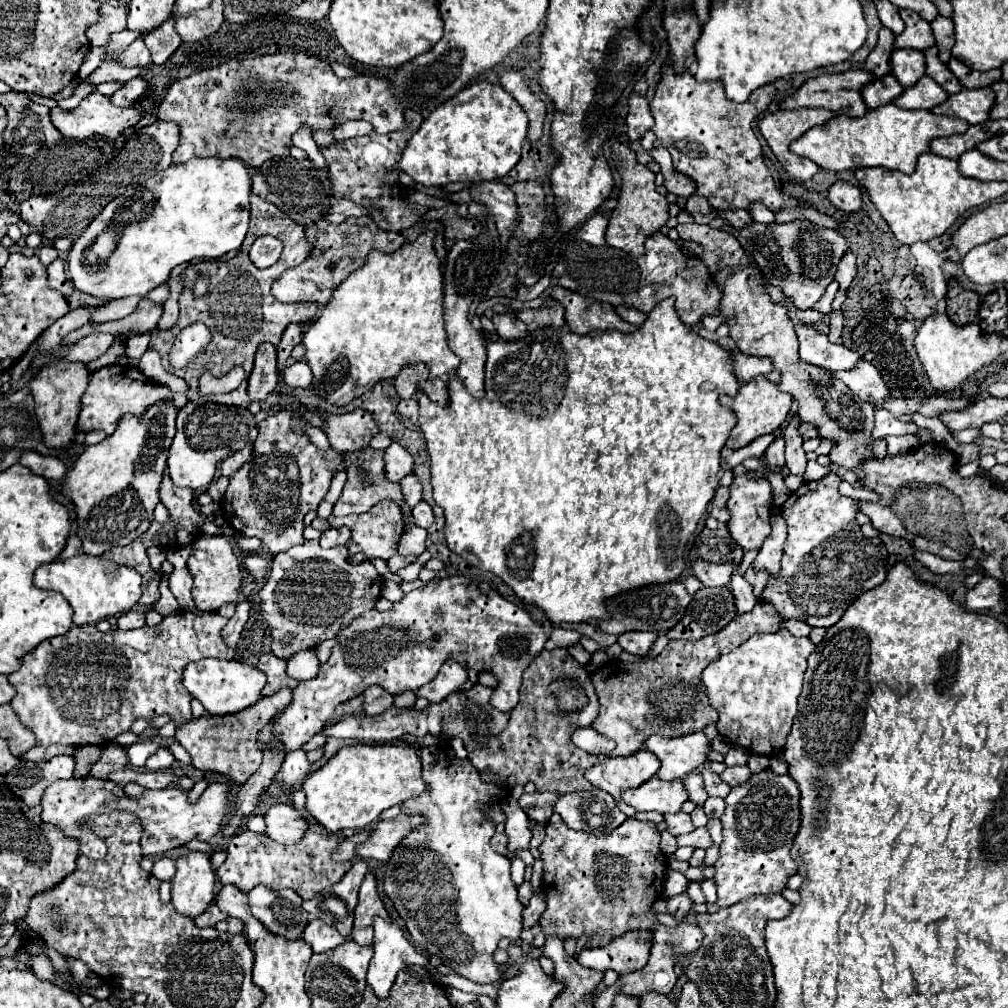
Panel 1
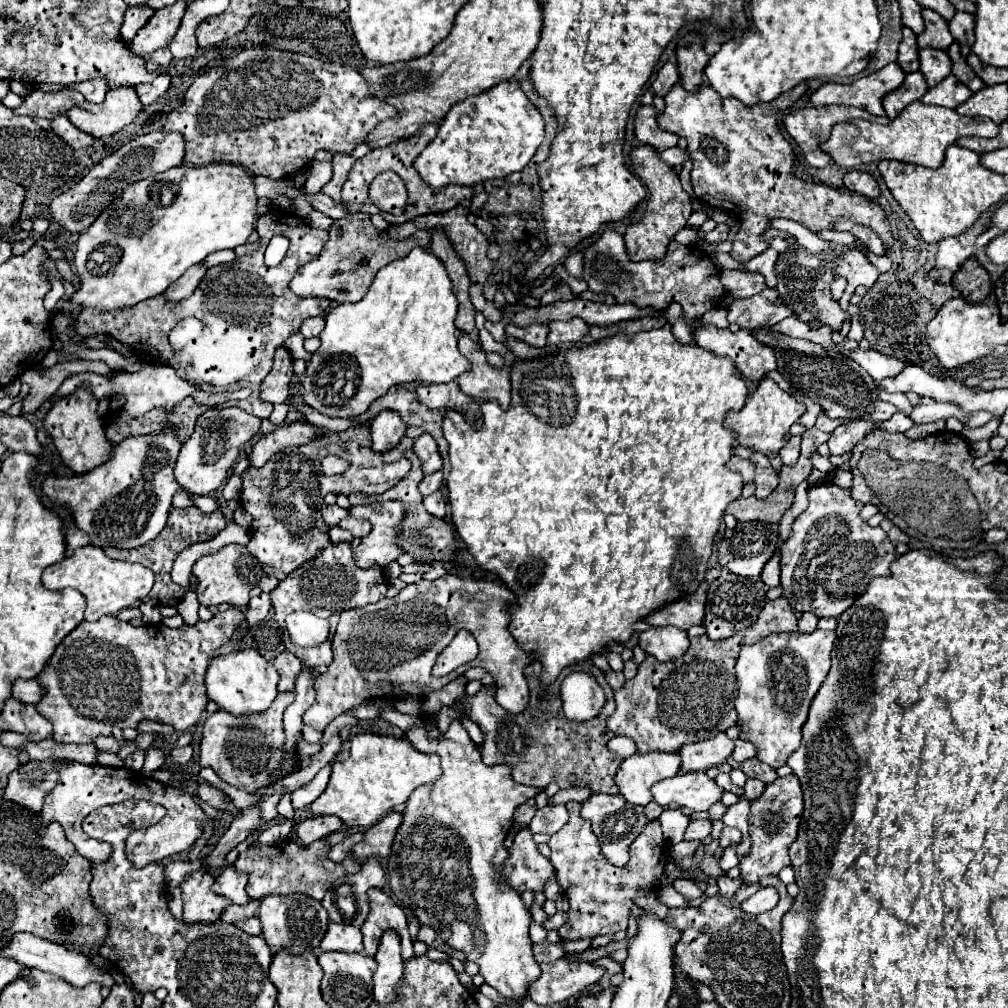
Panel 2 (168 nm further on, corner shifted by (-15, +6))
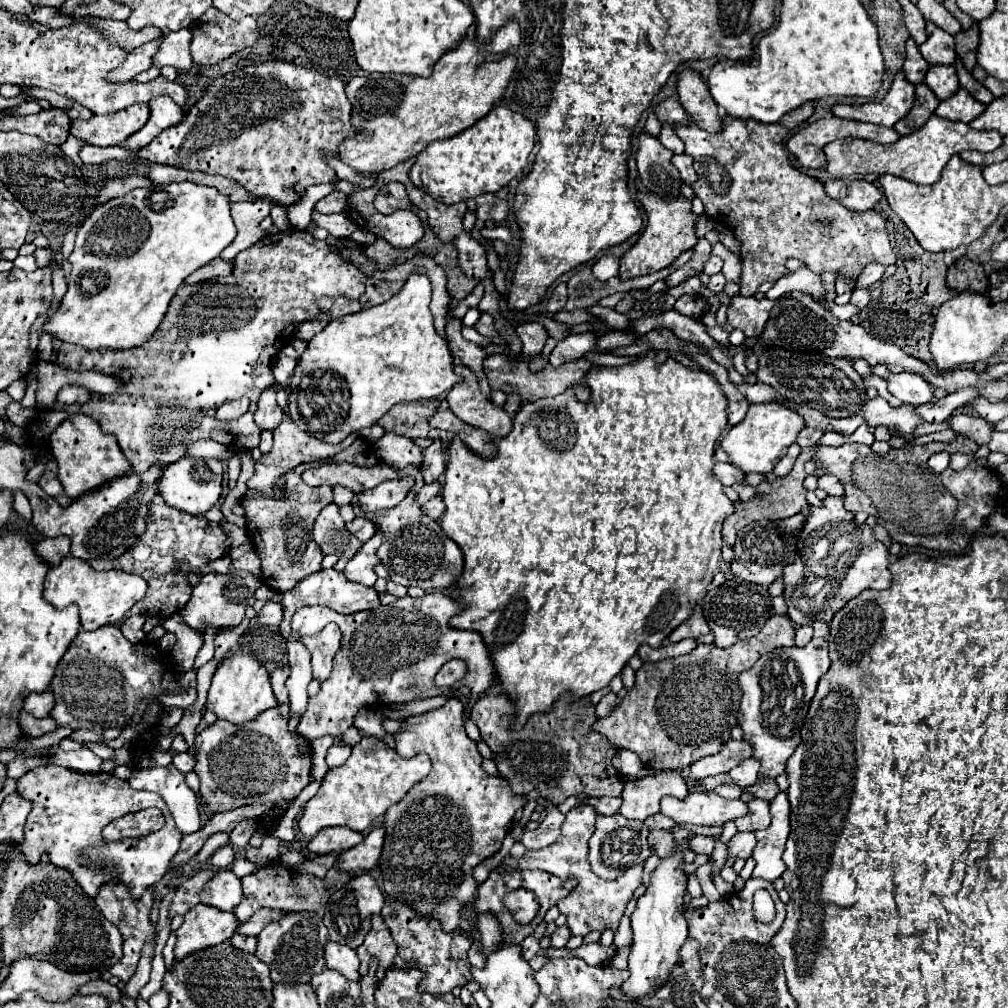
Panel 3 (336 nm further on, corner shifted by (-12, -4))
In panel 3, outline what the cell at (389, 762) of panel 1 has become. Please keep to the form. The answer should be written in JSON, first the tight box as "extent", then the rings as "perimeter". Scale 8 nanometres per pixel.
{"extent":[299,736,431,838],"perimeter":[[[363,736],[361,742],[353,746],[345,764],[331,768],[325,774],[319,792],[305,804],[305,812],[299,818],[299,830],[305,834],[305,838],[313,838],[327,826],[347,826],[355,832],[365,832],[393,804],[401,802],[413,784],[427,778],[431,768],[431,760],[425,754],[403,758],[389,748],[387,742],[373,736]]]}

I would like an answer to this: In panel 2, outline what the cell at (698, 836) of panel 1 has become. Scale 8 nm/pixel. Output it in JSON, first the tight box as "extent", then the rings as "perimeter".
{"extent":[720,826,742,850],"perimeter":[[[724,826],[724,830],[722,830],[722,836],[720,836],[722,850],[726,850],[728,846],[736,846],[736,844],[740,844],[740,840],[742,840],[742,832],[740,832],[738,828]]]}

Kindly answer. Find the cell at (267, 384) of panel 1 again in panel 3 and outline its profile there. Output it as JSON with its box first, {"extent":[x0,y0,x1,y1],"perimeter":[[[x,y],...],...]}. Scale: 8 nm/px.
{"extent":[255,384,283,430],"perimeter":[[[275,384],[269,390],[261,392],[261,396],[257,400],[259,404],[257,404],[257,410],[255,410],[255,422],[259,424],[261,430],[265,430],[265,428],[275,430],[283,420],[283,410],[277,406],[277,400],[275,400],[277,390],[279,390],[279,386]]]}

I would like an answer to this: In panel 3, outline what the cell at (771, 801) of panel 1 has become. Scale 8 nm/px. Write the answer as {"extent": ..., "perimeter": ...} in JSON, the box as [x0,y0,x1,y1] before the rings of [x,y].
{"extent":[753,792,791,882],"perimeter":[[[779,792],[775,800],[771,800],[771,824],[765,830],[755,830],[757,846],[753,850],[753,858],[757,862],[753,870],[753,878],[763,878],[773,882],[785,872],[785,864],[781,860],[785,842],[789,836],[789,816],[791,806],[785,792]]]}

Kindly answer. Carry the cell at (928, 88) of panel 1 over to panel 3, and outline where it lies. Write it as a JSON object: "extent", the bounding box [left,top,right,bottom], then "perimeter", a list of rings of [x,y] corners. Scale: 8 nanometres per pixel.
{"extent":[935,88,985,122],"perimeter":[[[959,88],[951,98],[941,100],[935,114],[947,120],[961,120],[961,122],[971,122],[985,110],[985,104],[977,102],[967,90]]]}

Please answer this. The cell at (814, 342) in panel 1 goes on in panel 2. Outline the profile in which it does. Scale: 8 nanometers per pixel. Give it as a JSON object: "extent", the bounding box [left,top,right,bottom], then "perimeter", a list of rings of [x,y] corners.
{"extent":[836,348,906,382],"perimeter":[[[836,348],[836,350],[850,356],[852,360],[856,360],[876,382],[880,382],[888,376],[898,376],[906,366],[906,362],[886,356],[886,354],[880,354],[876,350],[862,350],[862,348],[856,348],[854,352],[844,352],[840,348]]]}

